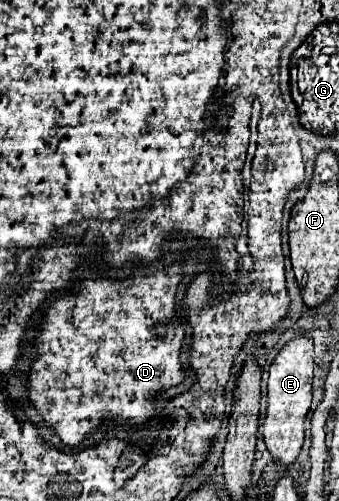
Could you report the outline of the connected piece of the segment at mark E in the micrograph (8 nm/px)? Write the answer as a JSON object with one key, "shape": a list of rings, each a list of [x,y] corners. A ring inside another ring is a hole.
{"shape":[[[297,337],[287,343],[275,357],[269,371],[267,385],[267,419],[263,423],[263,437],[271,457],[281,465],[293,465],[303,447],[303,423],[311,405],[313,381],[313,345],[309,337]]]}

